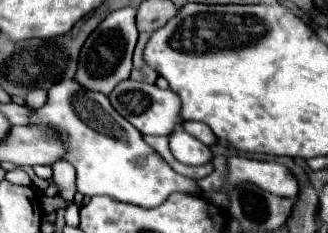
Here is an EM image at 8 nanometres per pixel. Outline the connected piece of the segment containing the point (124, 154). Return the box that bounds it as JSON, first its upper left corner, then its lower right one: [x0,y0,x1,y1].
[35,78,199,208]

